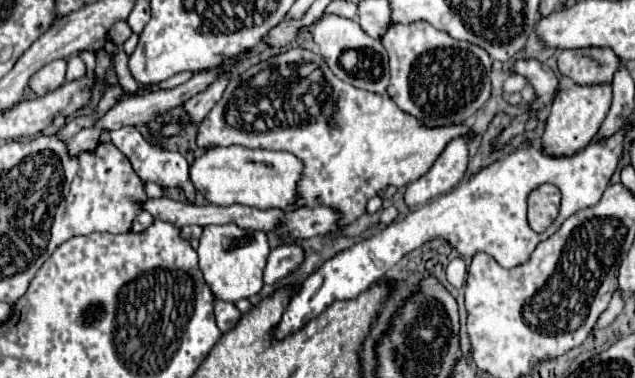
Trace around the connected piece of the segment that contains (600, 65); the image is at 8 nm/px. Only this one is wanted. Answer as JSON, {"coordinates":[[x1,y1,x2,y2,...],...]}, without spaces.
{"coordinates":[[567,49,559,55,561,75,571,77,577,85,611,85,613,75,619,71,619,57,611,49]]}

